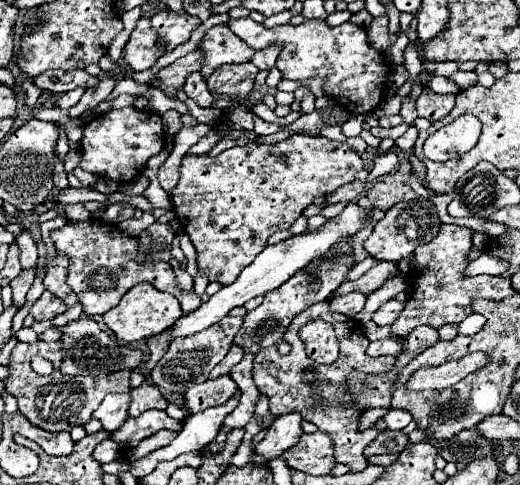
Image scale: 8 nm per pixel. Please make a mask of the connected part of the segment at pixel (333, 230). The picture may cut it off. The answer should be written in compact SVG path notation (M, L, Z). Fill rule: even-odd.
M349 202L343 212L331 220L327 220L319 230L311 230L311 232L303 232L303 234L295 234L283 242L277 242L273 246L265 246L257 258L247 266L243 268L243 272L237 276L237 280L229 286L223 286L217 294L213 294L205 304L201 304L195 312L187 314L187 316L181 316L177 322L175 322L175 328L173 328L173 338L175 336L191 336L191 334L197 334L209 326L213 326L215 322L219 322L221 318L225 318L229 314L231 308L235 306L243 306L247 300L255 298L255 296L263 296L265 292L271 292L275 288L279 288L283 282L287 282L297 270L305 268L311 260L319 258L319 256L325 256L331 246L335 246L335 242L339 242L343 236L349 236L349 234L355 234L357 230L369 226L369 224L375 224L377 218L381 216L381 212L377 208L361 208L357 202Z

